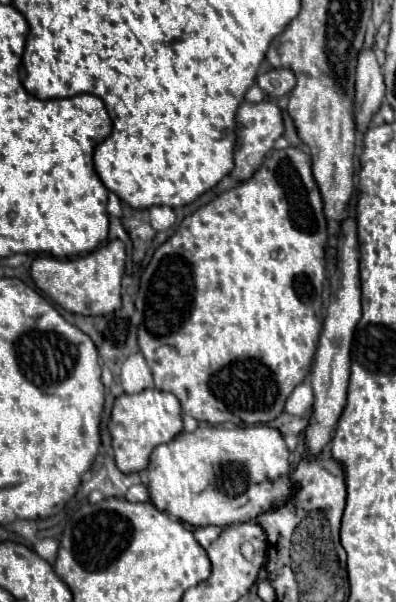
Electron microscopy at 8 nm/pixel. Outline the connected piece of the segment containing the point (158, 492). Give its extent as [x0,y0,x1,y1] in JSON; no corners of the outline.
[146,425,292,527]

